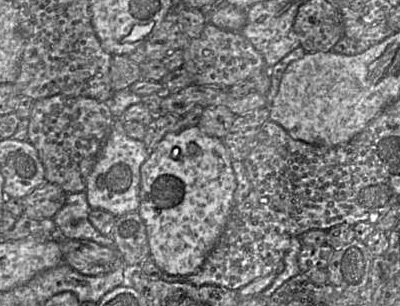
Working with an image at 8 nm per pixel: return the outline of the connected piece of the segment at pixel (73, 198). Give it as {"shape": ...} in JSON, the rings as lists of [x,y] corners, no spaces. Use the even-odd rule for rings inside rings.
{"shape":[[[85,191],[67,193],[65,204],[52,217],[57,226],[57,236],[62,239],[91,240],[102,246],[114,248],[113,238],[102,235],[90,223],[91,210]]]}

